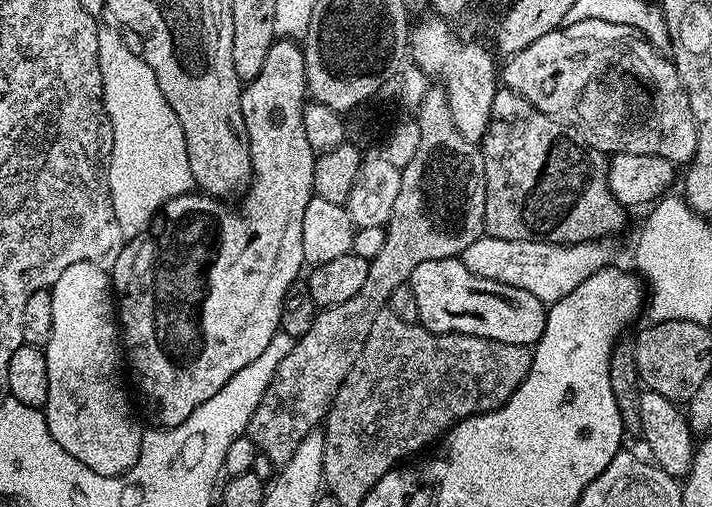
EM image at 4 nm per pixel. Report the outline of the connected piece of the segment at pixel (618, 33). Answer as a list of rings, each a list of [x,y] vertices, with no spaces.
[[[600,21],[580,22],[576,26],[570,26],[569,28],[558,27],[542,36],[542,38],[538,38],[528,48],[505,59],[503,63],[500,68],[503,87],[509,88],[510,91],[526,98],[526,102],[533,104],[542,114],[560,121],[561,124],[567,124],[569,128],[579,133],[583,143],[589,148],[596,148],[605,154],[622,153],[657,156],[658,158],[671,160],[676,166],[681,166],[684,163],[687,165],[695,157],[696,121],[693,120],[692,112],[688,109],[688,95],[678,78],[676,66],[665,53],[656,51],[643,36],[637,34],[633,29]]]

